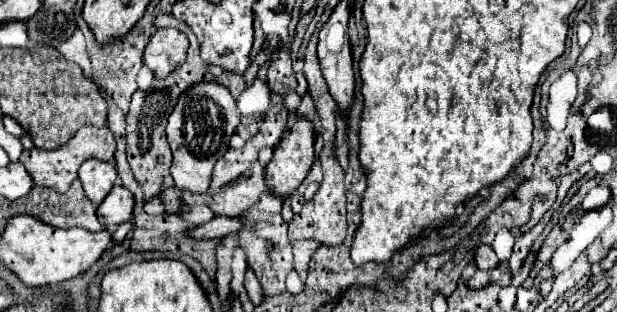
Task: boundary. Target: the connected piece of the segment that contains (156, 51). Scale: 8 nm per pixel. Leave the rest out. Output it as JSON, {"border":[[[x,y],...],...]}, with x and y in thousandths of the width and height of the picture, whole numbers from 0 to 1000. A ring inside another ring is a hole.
{"border":[[[258,90],[232,167],[232,205],[248,224],[254,250],[267,250],[300,199],[306,128],[293,96]]]}

